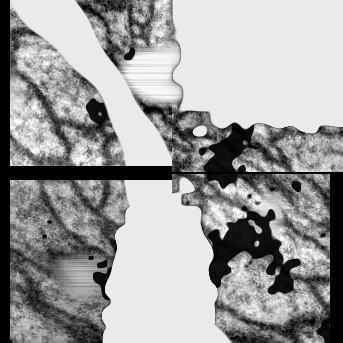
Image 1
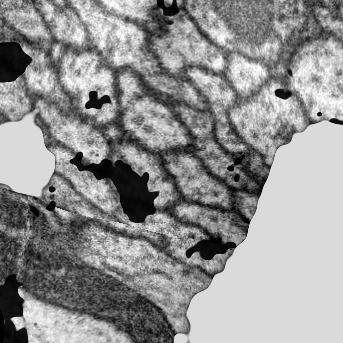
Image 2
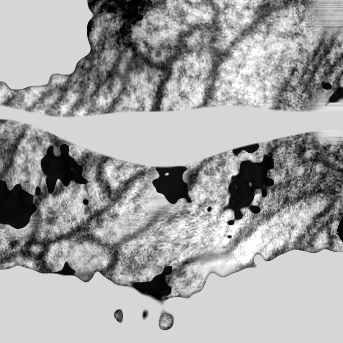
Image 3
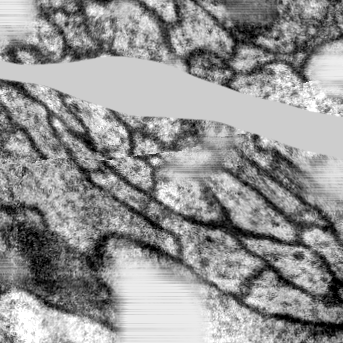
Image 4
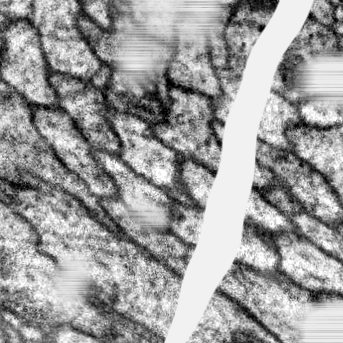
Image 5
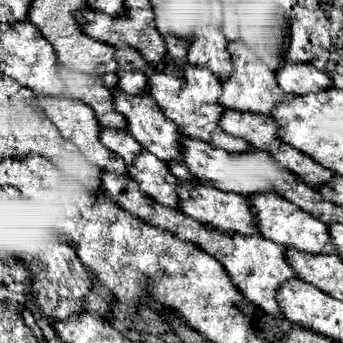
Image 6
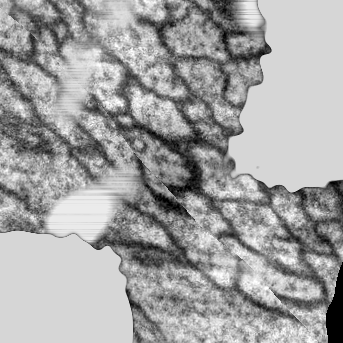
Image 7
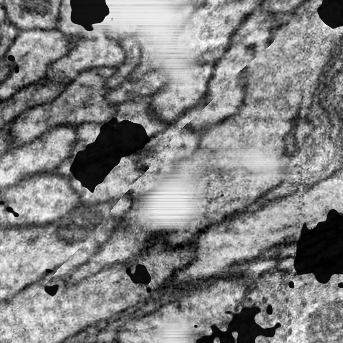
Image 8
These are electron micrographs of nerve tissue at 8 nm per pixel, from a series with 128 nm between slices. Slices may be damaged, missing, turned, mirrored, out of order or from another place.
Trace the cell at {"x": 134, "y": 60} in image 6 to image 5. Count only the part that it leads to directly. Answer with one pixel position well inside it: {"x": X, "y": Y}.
{"x": 125, "y": 94}

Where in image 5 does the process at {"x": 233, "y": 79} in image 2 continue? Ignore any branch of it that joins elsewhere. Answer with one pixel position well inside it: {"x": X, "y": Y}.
{"x": 330, "y": 112}

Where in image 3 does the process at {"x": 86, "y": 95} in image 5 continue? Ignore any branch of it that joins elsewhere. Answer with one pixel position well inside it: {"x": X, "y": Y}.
{"x": 143, "y": 92}

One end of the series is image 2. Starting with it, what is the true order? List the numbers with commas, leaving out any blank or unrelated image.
2, 4, 7, 6, 5, 1, 8, 3

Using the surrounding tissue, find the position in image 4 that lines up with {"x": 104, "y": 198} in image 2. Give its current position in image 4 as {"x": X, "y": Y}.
{"x": 130, "y": 199}

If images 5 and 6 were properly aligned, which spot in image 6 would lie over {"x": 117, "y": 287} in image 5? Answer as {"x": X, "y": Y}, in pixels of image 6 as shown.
{"x": 134, "y": 286}

